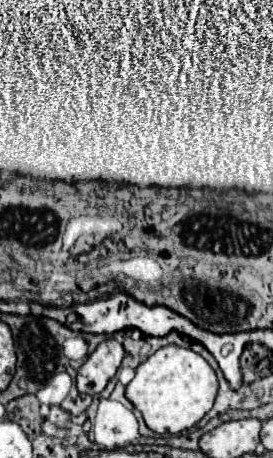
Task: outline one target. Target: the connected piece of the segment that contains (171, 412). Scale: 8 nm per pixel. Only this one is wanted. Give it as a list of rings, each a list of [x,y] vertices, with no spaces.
[[[166,345],[140,363],[136,377],[126,387],[126,399],[142,413],[146,425],[160,435],[178,435],[194,427],[212,409],[216,393],[218,379],[208,361],[178,345]]]

